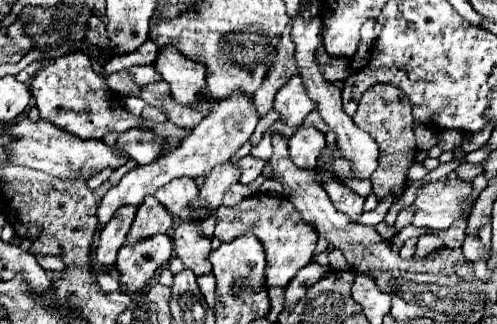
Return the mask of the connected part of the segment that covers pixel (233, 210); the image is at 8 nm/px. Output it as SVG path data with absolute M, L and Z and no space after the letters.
M252 194L236 206L218 208L220 220L216 222L214 236L220 242L231 242L244 234L254 234L266 252L266 284L268 286L286 286L300 268L308 266L316 248L318 234L310 222L304 222L298 210L284 196L264 196Z

